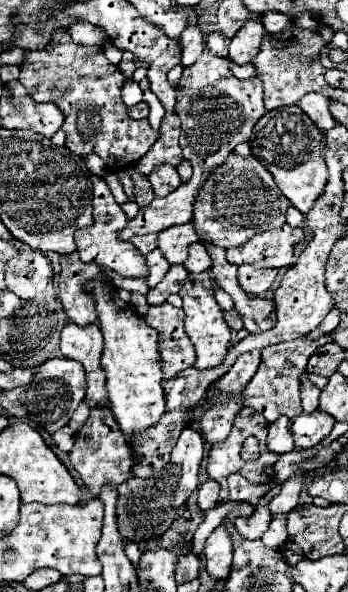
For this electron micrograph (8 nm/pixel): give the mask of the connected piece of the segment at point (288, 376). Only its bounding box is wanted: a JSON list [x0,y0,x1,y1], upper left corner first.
[244,333,332,423]

